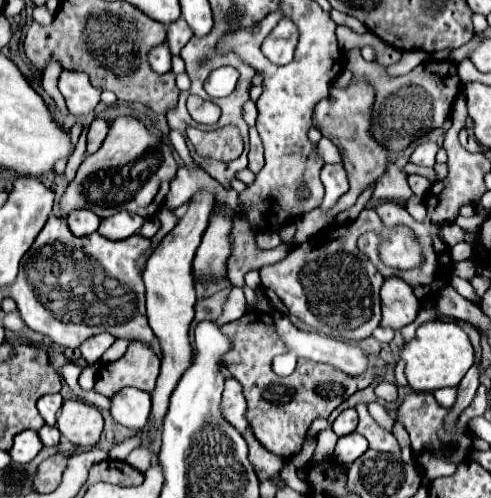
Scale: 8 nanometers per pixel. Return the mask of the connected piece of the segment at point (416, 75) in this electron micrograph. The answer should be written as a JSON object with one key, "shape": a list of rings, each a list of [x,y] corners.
{"shape":[[[352,48],[348,54],[348,68],[354,78],[364,78],[374,84],[376,102],[374,102],[374,128],[372,134],[380,144],[384,144],[390,154],[404,150],[412,140],[424,136],[426,132],[440,128],[452,110],[452,102],[460,92],[460,78],[456,72],[456,64],[444,62],[422,62],[412,72],[404,76],[390,76],[386,66],[378,62],[366,62],[360,48]]]}

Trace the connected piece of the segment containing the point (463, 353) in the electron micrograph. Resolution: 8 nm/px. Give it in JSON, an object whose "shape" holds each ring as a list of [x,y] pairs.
{"shape":[[[426,322],[416,330],[416,336],[404,344],[400,350],[400,360],[404,360],[404,374],[408,384],[416,392],[432,392],[446,386],[458,386],[468,368],[474,362],[474,348],[466,332],[456,322]]]}

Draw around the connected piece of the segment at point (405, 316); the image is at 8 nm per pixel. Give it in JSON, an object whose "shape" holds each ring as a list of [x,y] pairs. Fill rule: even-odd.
{"shape":[[[390,276],[382,284],[382,326],[394,330],[414,322],[420,312],[420,300],[414,294],[414,286],[398,276]]]}

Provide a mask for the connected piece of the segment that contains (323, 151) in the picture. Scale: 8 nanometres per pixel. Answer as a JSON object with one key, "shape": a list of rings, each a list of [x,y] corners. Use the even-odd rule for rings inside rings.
{"shape":[[[322,138],[318,142],[318,154],[320,154],[320,158],[324,162],[338,162],[338,150],[336,150],[336,146],[330,140],[326,140],[326,138]]]}

